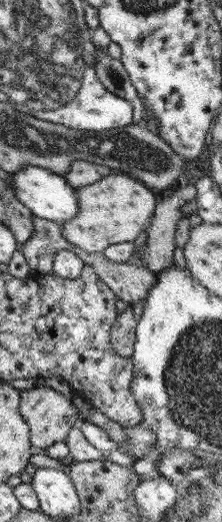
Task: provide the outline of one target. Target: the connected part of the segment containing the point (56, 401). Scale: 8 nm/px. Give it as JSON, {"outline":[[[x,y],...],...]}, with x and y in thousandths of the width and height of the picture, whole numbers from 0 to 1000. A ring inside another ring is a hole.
{"outline":[[[144,741],[86,749],[86,797],[117,805],[131,820],[131,847],[158,858],[212,858],[257,845],[284,845],[356,801],[320,764],[270,757],[221,741]]]}

